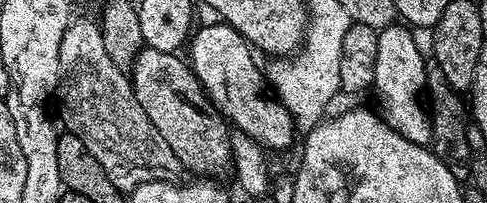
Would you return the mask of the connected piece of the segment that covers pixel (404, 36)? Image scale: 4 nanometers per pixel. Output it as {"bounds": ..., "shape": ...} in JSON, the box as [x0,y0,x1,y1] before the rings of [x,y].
{"bounds":[372,21,432,147],"shape":[[[398,21],[378,31],[376,77],[372,91],[373,94],[378,94],[376,107],[383,121],[408,141],[425,147],[432,140],[430,115],[424,106],[428,59],[422,56],[422,51],[418,48],[418,39],[413,34],[417,35],[409,26]]]}

